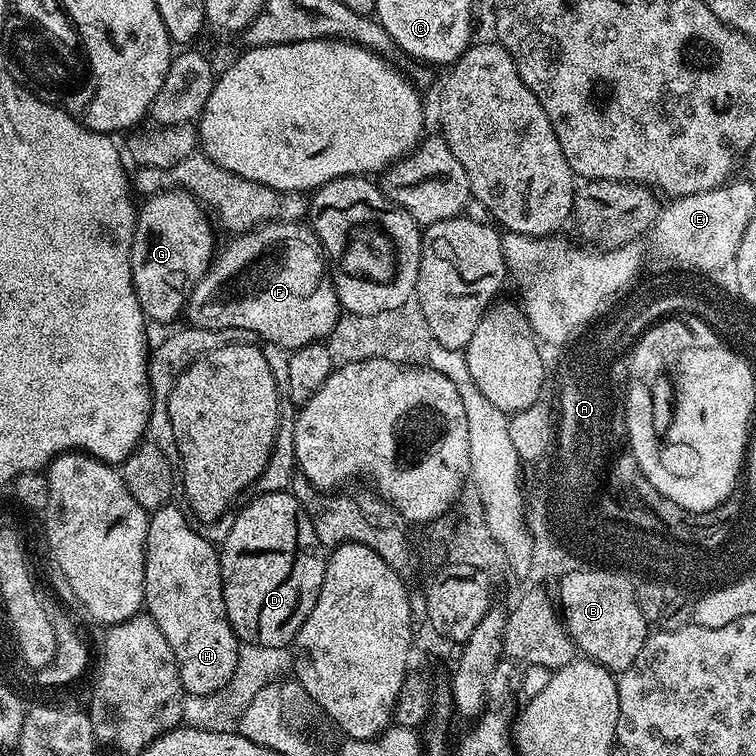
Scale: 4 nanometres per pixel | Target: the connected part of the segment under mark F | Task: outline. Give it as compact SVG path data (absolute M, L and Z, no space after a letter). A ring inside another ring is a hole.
M269 222L253 228L250 232L233 235L231 239L225 248L223 245L213 255L208 269L191 285L187 293L186 317L188 316L189 325L198 328L250 330L253 337L281 344L289 350L315 344L331 336L334 326L340 321L342 309L329 265L324 265L326 253L307 223Z

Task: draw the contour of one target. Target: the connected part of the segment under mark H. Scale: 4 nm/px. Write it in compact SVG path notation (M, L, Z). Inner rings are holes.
M172 502L164 504L148 517L144 608L158 630L166 634L170 650L174 650L185 693L214 694L226 686L234 674L241 641L237 640L226 614L217 545L212 545L202 533L195 532L185 509L174 505Z

